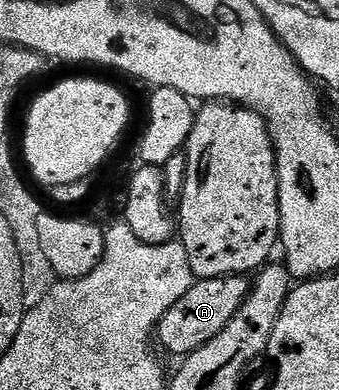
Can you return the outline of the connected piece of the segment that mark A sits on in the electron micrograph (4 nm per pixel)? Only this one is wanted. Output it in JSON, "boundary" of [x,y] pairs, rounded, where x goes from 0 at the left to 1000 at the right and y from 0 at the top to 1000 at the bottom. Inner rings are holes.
{"boundary":[[[684,703],[643,713],[599,713],[572,721],[566,738],[528,769],[528,779],[504,779],[504,790],[481,810],[481,821],[457,849],[460,874],[472,895],[499,908],[543,913],[599,892],[611,872],[646,862],[670,831],[717,790],[717,769],[729,769],[740,741],[740,723],[726,705]],[[478,887],[478,890],[475,890]]]}

